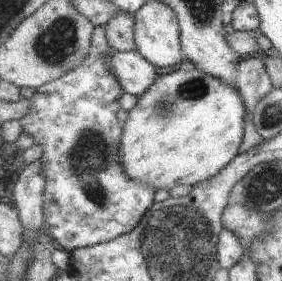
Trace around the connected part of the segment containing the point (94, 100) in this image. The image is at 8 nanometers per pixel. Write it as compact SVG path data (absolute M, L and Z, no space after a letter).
M99 26L94 31L88 59L76 69L68 71L64 77L36 88L36 95L28 99L32 101L28 115L19 121L22 130L44 149L40 161L46 177L45 228L48 228L59 248L68 253L108 243L112 239L132 233L156 202L157 190L138 181L132 181L132 177L126 175L126 169L122 167L121 149L124 133L123 123L118 121L118 110L121 109L122 95L125 92L114 69L110 67L112 51L114 49L110 45L106 29Z

